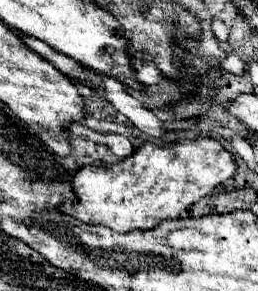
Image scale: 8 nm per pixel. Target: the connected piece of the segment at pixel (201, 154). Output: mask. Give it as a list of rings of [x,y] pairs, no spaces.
[[[197,137],[197,139],[179,139],[171,145],[157,147],[155,143],[145,143],[129,157],[115,165],[89,165],[81,167],[73,175],[73,189],[79,203],[63,203],[59,209],[83,223],[89,225],[105,225],[117,233],[129,233],[135,229],[153,229],[165,219],[179,219],[189,207],[209,195],[217,185],[231,179],[237,171],[237,163],[233,153],[223,149],[217,139],[211,137]]]

